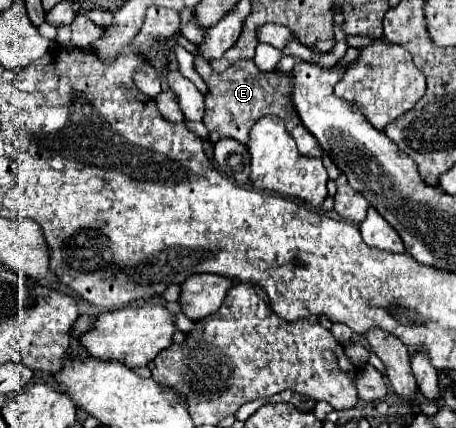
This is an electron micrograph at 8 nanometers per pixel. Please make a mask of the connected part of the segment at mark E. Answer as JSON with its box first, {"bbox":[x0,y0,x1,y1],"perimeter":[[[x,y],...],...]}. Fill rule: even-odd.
{"bbox":[195,57,323,157],"perimeter":[[[195,57],[195,71],[205,79],[209,85],[209,93],[205,97],[205,117],[203,123],[209,131],[211,143],[215,143],[221,137],[231,137],[241,143],[249,141],[249,131],[253,123],[265,115],[277,115],[285,121],[285,127],[289,129],[289,135],[295,137],[299,153],[305,157],[321,157],[323,149],[319,141],[305,129],[301,123],[293,99],[291,99],[291,73],[281,73],[281,71],[271,71],[263,73],[257,69],[257,65],[251,63],[251,59],[237,61],[237,65],[231,65],[223,73],[211,71],[211,65],[203,57]]]}

